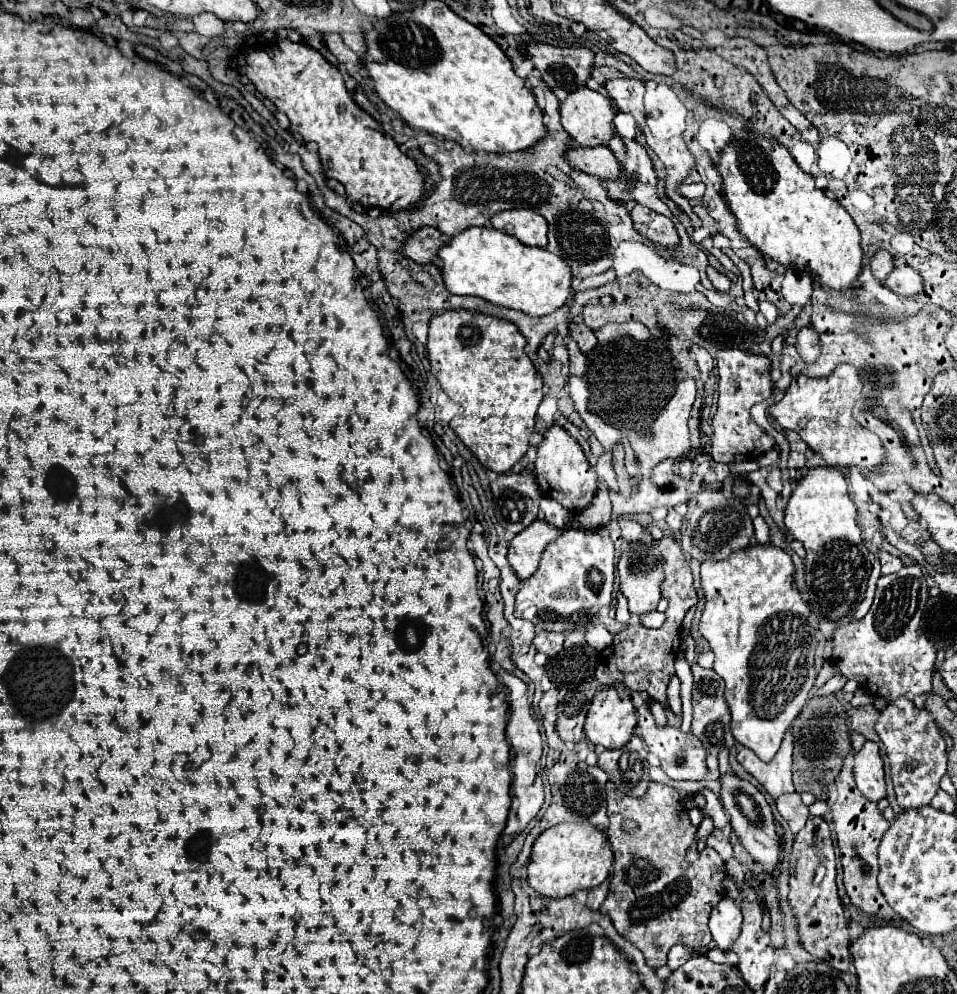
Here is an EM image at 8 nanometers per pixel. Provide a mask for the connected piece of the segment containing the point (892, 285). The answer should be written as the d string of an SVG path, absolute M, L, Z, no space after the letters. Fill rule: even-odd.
M902 266L902 268L894 268L894 272L886 278L886 286L892 292L910 298L910 296L916 296L922 292L924 280L922 280L920 272L916 272L914 268Z

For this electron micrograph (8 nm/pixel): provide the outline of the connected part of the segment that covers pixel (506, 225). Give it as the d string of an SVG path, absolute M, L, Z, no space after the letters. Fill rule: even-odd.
M506 210L492 216L490 222L496 230L516 236L522 244L546 248L548 244L548 222L532 210Z

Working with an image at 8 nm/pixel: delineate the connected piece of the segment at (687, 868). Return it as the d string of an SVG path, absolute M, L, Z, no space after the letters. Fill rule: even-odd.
M650 782L648 792L642 798L628 798L618 792L614 792L614 784L606 784L606 794L608 794L608 818L610 818L610 828L608 828L608 840L612 844L614 852L614 866L612 866L612 882L610 882L610 892L604 904L600 906L600 914L608 916L624 938L628 938L646 958L646 964L650 968L658 968L666 964L666 954L672 946L682 944L682 946L708 946L710 932L708 932L708 918L712 908L718 906L718 902L726 896L726 890L722 886L724 880L724 862L718 856L714 848L702 850L700 858L692 864L684 860L684 852L694 842L694 832L696 828L688 820L684 812L684 802L682 796L678 794L676 788L660 784L660 782ZM618 818L632 818L638 822L640 830L636 834L626 834L622 828L618 828Z

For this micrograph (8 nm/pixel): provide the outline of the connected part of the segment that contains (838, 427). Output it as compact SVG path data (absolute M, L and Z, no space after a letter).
M840 364L826 378L794 378L784 398L774 404L770 412L784 430L796 432L828 466L840 470L878 470L886 462L886 448L874 432L860 426L850 414L860 390L862 378L858 368L852 364Z

